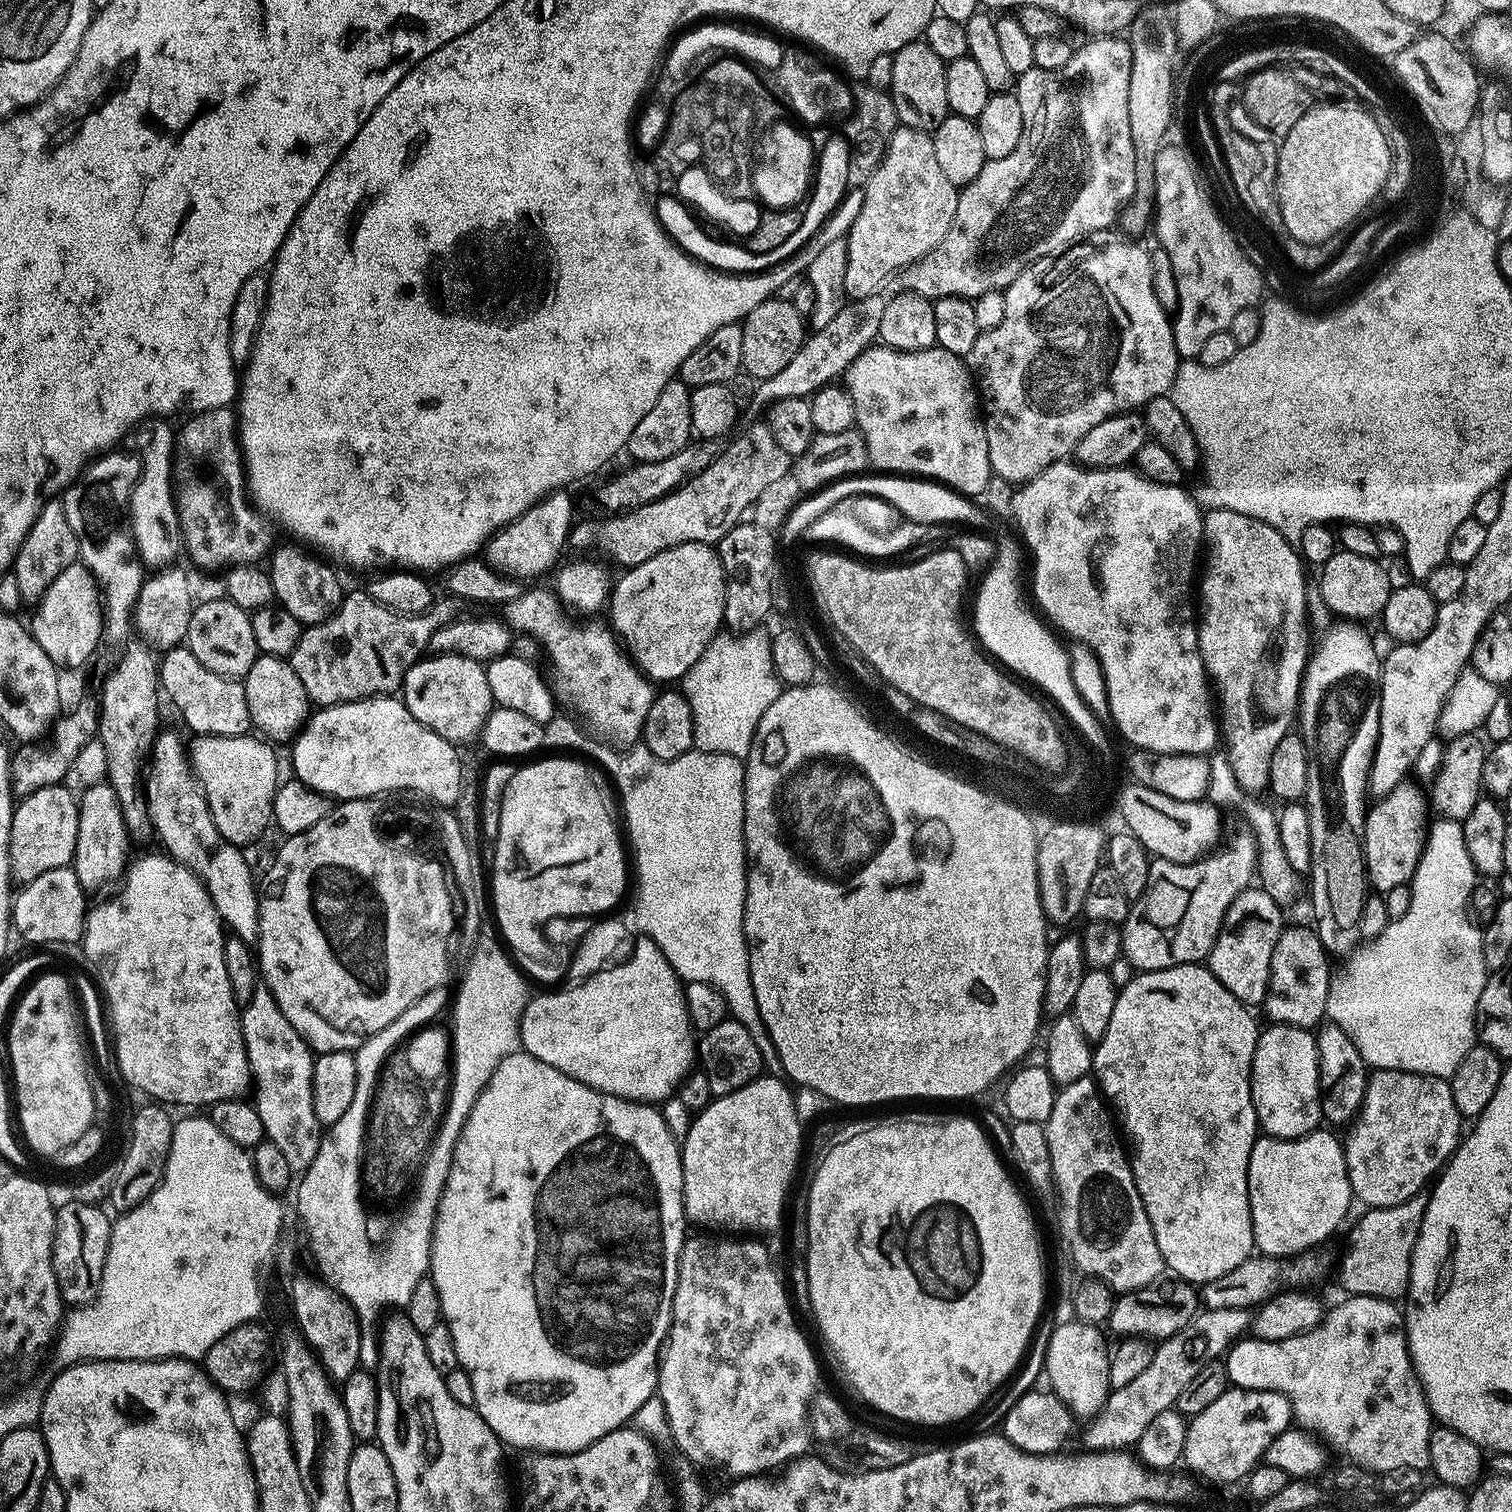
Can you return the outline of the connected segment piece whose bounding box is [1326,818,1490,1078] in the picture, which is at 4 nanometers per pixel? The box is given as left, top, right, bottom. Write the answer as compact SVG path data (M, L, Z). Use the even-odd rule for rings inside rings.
M1437 819L1429 827L1428 844L1432 846L1436 844L1436 868L1427 868L1427 866L1417 868L1410 881L1412 890L1410 910L1406 910L1406 914L1402 914L1402 918L1389 920L1386 930L1382 930L1380 936L1361 943L1348 956L1350 957L1348 965L1341 972L1333 971L1331 973L1328 986L1328 1010L1326 1016L1331 1023L1342 1026L1342 1030L1346 1030L1346 1034L1350 1034L1354 1046L1358 1046L1358 1054L1362 1054L1365 1064L1371 1066L1373 1069L1393 1068L1399 1072L1417 1072L1423 1076L1450 1078L1454 1074L1454 1070L1458 1070L1462 1058L1466 1058L1468 1051L1474 1047L1474 1041L1478 1036L1476 1007L1478 1006L1478 998L1482 998L1484 983L1488 980L1490 973L1488 967L1482 962L1481 929L1479 927L1475 928L1468 921L1468 899L1472 896L1472 887L1478 881L1478 875L1476 868L1472 865L1467 854L1466 842L1463 841L1461 821Z

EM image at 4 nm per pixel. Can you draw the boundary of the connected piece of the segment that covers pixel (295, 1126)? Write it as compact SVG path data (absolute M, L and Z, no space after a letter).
M264 988L257 989L256 995L253 996L251 1000L247 1001L246 1007L242 1012L242 1027L244 1030L244 1044L247 1046L248 1050L248 1060L251 1061L255 1077L258 1079L258 1088L260 1084L260 1094L257 1096L257 1098L254 1098L254 1103L256 1109L258 1110L258 1114L262 1118L264 1135L274 1144L274 1146L278 1146L279 1150L282 1150L290 1166L292 1167L293 1173L303 1173L304 1169L316 1161L316 1159L318 1159L318 1157L321 1155L320 1131L322 1131L322 1125L320 1120L317 1118L316 1111L312 1105L312 1070L314 1067L313 1049L309 1048L304 1039L300 1037L298 1030L294 1030L294 1026L290 1026L290 1022L286 1018L286 1014L282 1014L282 1010L276 1004L276 999L272 997L271 992Z

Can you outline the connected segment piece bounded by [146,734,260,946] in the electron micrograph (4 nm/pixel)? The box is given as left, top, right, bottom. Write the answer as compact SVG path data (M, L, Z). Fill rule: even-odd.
M162 734L157 737L146 776L146 799L154 830L168 847L165 848L167 855L199 876L223 923L236 931L233 932L235 939L243 940L249 946L255 945L260 918L258 891L252 887L252 868L240 853L243 851L224 838L218 826L214 826L204 793L190 767L186 744L176 736Z

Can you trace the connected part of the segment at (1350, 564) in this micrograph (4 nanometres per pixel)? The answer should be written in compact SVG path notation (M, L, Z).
M1336 550L1323 561L1320 572L1320 596L1324 604L1336 618L1345 618L1350 622L1364 622L1381 615L1390 598L1394 581L1388 577L1386 569L1380 565L1379 559L1362 558L1362 554L1350 554Z

